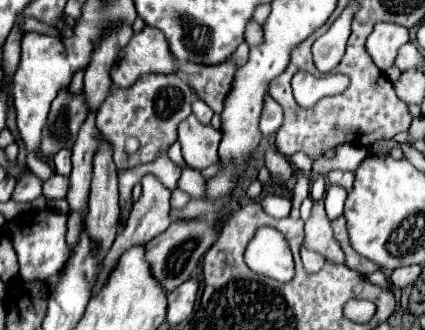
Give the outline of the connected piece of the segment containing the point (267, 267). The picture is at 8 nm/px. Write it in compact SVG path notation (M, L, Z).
M271 226L259 228L253 240L249 240L245 248L245 264L253 272L269 276L283 284L293 280L295 274L293 256L287 246L287 240L285 236L281 236L281 232Z

